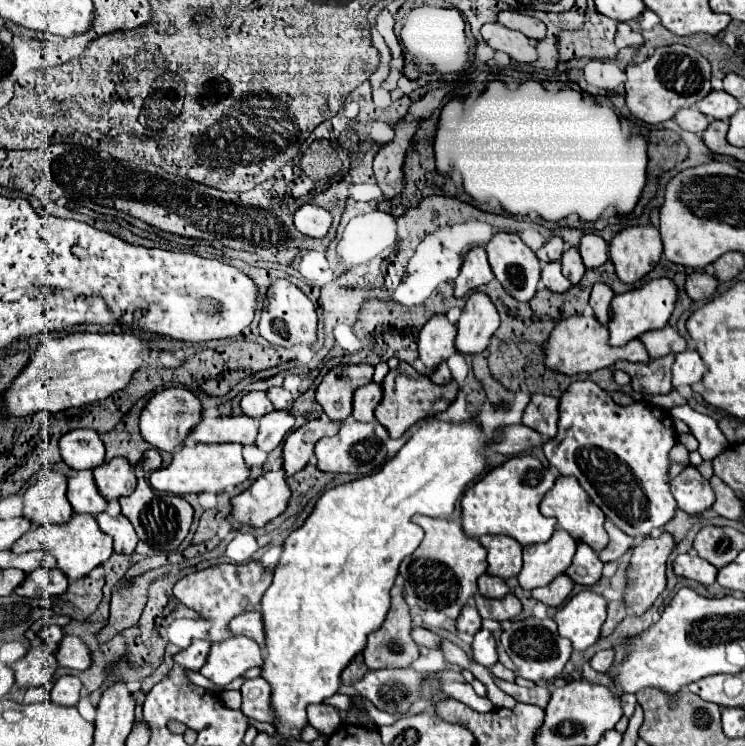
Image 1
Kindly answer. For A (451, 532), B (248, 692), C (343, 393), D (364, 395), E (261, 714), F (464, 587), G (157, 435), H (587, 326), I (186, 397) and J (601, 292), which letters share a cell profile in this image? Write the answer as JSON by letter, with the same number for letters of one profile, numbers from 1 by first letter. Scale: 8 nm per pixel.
{"A":1,"B":2,"C":3,"D":4,"E":2,"F":1,"G":5,"H":6,"I":5,"J":7}

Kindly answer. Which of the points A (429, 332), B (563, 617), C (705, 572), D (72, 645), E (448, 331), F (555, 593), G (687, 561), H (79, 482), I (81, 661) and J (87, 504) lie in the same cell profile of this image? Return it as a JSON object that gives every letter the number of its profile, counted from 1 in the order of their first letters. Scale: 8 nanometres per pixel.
{"A":1,"B":2,"C":3,"D":4,"E":1,"F":5,"G":3,"H":6,"I":4,"J":6}

